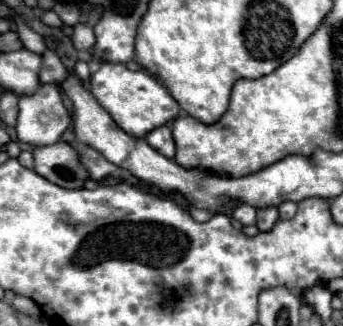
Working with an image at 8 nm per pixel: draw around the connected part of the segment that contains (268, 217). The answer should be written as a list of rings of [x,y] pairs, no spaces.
[[[267,207],[267,209],[257,211],[257,229],[259,231],[269,231],[275,223],[277,223],[277,209],[275,207]]]

